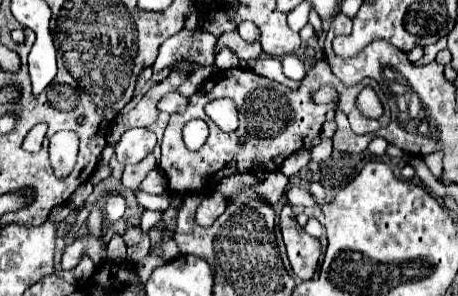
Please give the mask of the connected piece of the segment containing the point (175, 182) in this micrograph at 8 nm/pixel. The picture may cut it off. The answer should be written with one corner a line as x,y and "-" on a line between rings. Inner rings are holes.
324,59
316,61
308,69
308,73
302,79
298,89
288,89
282,83
276,83
276,81
272,81
268,77
262,77
262,75
258,75
258,73
254,73
250,69
242,69
242,67
240,69
236,67
236,69
220,71
216,79
206,81
206,85
190,97
190,105
182,115
172,115
170,117
170,125
168,125
168,129
164,133
164,139
162,139
162,157
160,157
160,165
158,165
160,171
168,179
168,191
170,193
180,193
180,195
184,195
184,193
206,195
206,193
214,191
216,185
228,175
256,171
258,167
266,167
268,173
278,171
282,167
284,159
288,159
290,155
294,155
294,153
298,153
302,149
312,149
314,147
314,139
320,137
324,115
330,109
342,110
349,118
351,129
358,135
384,129
391,119
387,100
377,81
372,78
364,78
359,83
356,83
354,87
346,87
330,71
330,65
-
324,83
336,87
336,91
340,95
336,103
314,103
312,95
-
367,85
374,87
382,104
385,104
384,115
379,120
368,119
356,109
356,98
360,93
360,89
-
222,97
232,99
236,103
236,107
238,107
240,127
234,133
224,133
204,111
206,103
222,99
-
196,117
204,119
208,123
210,137
198,151
188,151
184,141
182,141
182,127
186,125
188,119
196,119
-
240,137
246,139
244,145
238,143

